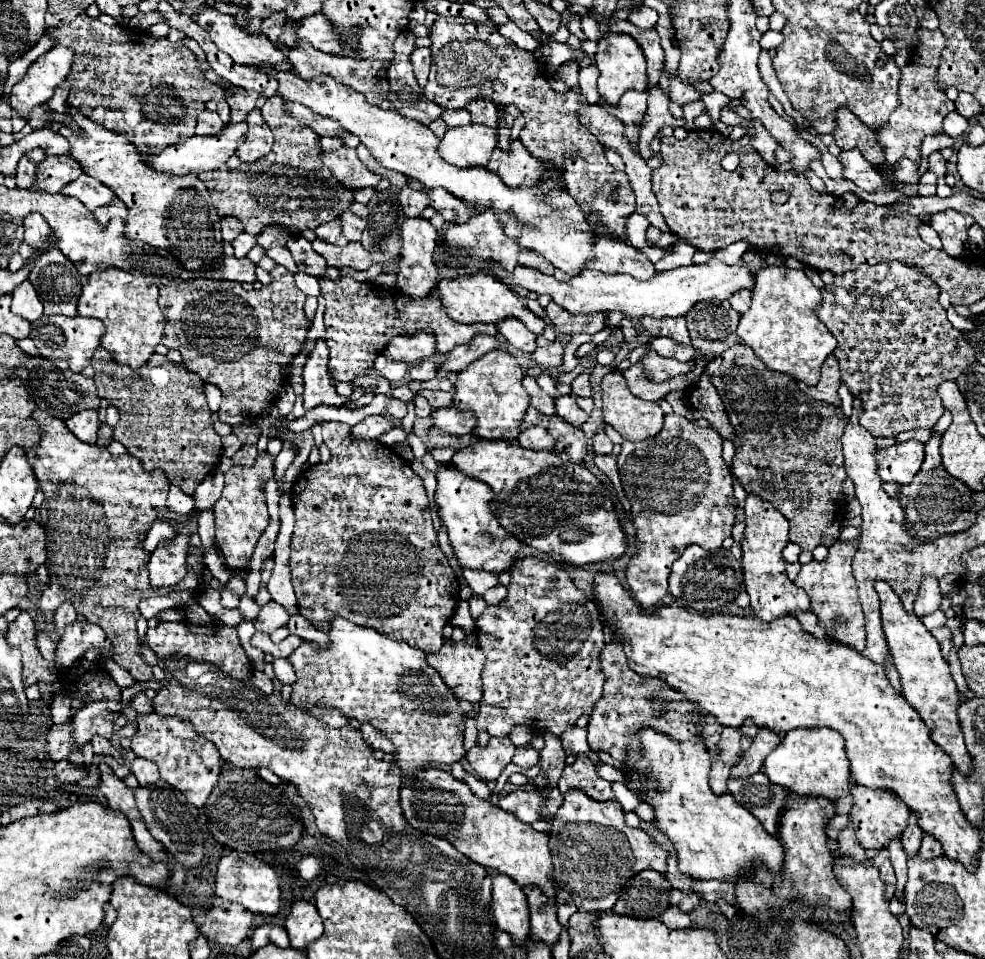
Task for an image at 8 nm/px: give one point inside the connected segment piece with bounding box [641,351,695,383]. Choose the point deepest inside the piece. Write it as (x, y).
(660, 368)

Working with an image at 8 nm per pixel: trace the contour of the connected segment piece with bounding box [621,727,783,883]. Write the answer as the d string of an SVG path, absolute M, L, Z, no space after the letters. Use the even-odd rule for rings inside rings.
M639 729L635 735L629 735L627 745L627 761L621 765L621 771L629 777L627 787L633 793L643 793L645 803L653 807L653 823L655 827L667 835L667 839L675 845L675 855L679 859L679 869L683 873L695 875L695 879L723 879L735 883L743 871L751 869L755 861L761 861L769 869L777 871L783 867L783 847L777 837L763 831L763 825L747 813L729 793L715 795L709 787L709 771L711 771L711 757L705 743L691 739L691 741L675 741L673 737L655 731L655 729Z

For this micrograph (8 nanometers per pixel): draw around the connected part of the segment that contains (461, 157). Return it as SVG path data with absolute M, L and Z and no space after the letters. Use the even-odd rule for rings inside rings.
M487 125L451 127L441 139L441 155L451 165L465 167L467 163L487 167L493 149L497 147L495 129Z

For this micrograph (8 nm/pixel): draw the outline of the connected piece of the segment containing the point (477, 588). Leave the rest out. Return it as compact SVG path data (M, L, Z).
M463 569L463 577L467 579L471 591L477 593L477 595L483 595L485 589L491 589L491 587L495 587L495 585L499 583L499 581L497 581L497 575L495 575L495 573L487 573L487 571Z

